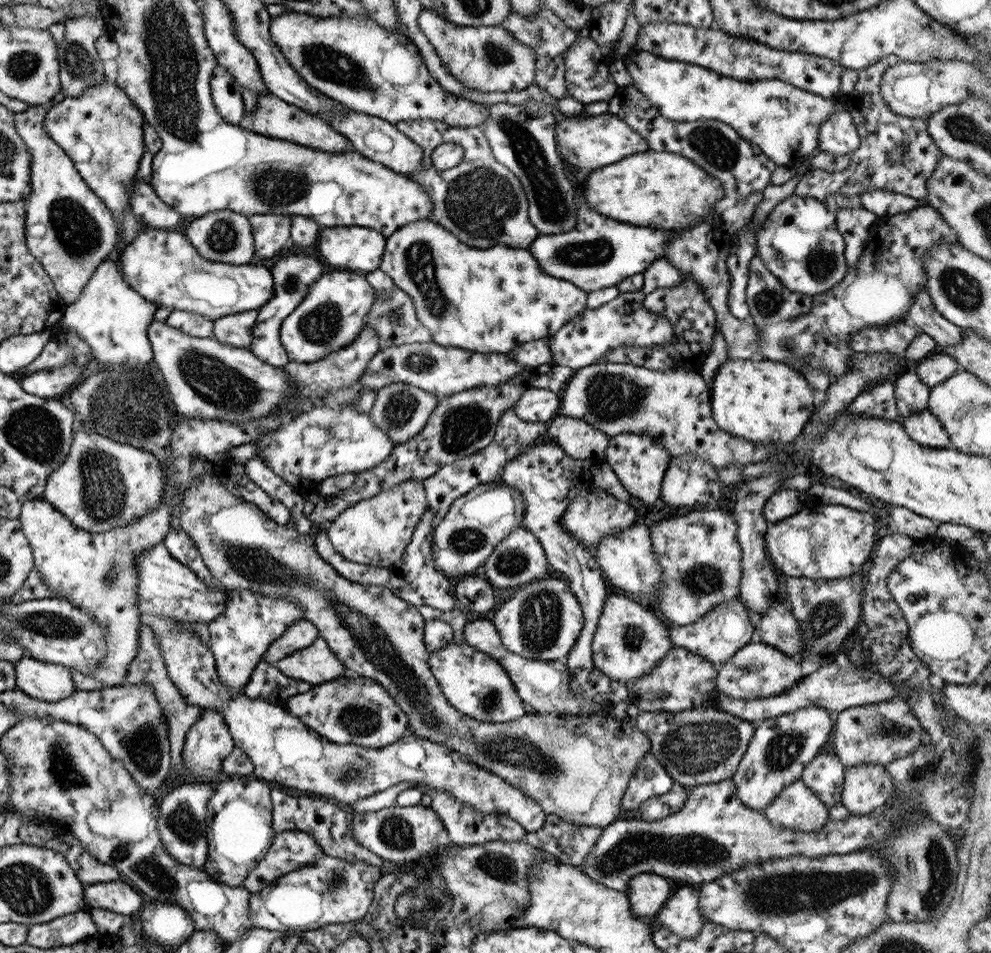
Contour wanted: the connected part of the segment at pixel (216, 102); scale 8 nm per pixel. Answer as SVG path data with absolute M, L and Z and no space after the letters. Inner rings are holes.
M219 64L212 68L209 89L212 104L219 116L229 124L239 126L244 117L242 94L226 68Z

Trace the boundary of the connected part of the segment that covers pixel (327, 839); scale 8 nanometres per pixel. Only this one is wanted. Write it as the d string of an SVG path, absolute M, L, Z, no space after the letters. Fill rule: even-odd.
M271 786L269 798L273 833L277 834L287 830L302 831L309 834L313 841L321 847L322 853L327 856L336 856L347 862L358 860L379 869L386 867L386 862L353 840L348 824L345 823L345 812L332 803L291 796L282 791L280 787L275 786Z

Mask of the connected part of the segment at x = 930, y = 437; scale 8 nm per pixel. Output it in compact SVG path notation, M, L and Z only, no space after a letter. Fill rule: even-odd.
M926 408L901 417L907 436L917 444L929 448L948 448L948 436L942 424Z

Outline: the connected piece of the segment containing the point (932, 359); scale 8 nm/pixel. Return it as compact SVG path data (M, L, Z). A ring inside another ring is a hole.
M937 350L924 360L917 362L913 372L917 375L919 382L930 389L959 369L953 356Z

